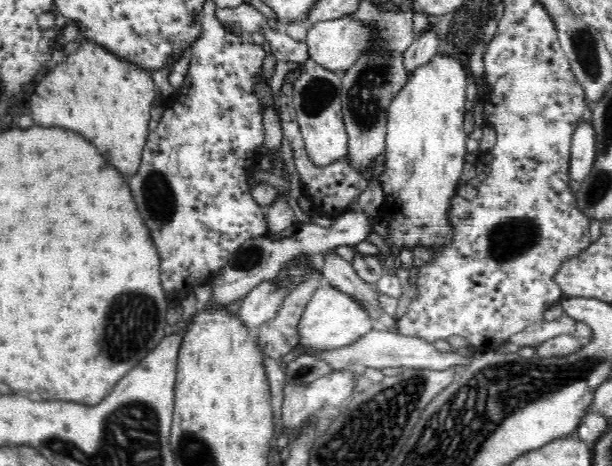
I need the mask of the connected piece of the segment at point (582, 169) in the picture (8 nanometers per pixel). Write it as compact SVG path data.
M582 121L575 129L570 143L568 176L572 183L588 178L596 162L595 130L591 122Z

